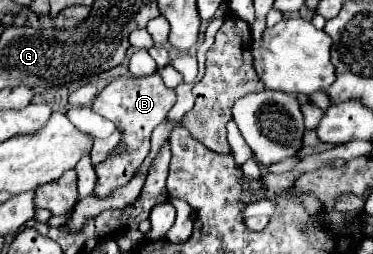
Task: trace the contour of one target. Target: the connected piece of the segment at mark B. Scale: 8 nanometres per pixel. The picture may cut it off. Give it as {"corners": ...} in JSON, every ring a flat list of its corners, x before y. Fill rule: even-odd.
{"corners":[[159,73,149,75,149,77,141,77,135,79,131,75,119,77,115,81,111,81,93,101,93,111,103,115,105,119,113,121,117,129,121,129,121,141,117,145,115,151,109,153,109,157,99,163,95,167,97,173,97,185,93,195,95,197,109,197,109,193,113,193,113,189,123,187,133,173,137,173,137,169,141,167,141,161,145,161,145,157,149,155,149,135,151,131,165,121,169,109,175,105,177,95,173,89,165,87,163,79]]}

